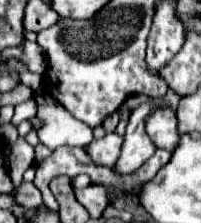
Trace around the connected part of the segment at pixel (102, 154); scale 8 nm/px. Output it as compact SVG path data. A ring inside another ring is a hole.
M110 133L110 135L104 135L102 139L94 139L88 147L88 153L90 153L90 157L94 157L96 165L112 167L120 157L122 143L124 143L124 139L120 135Z

